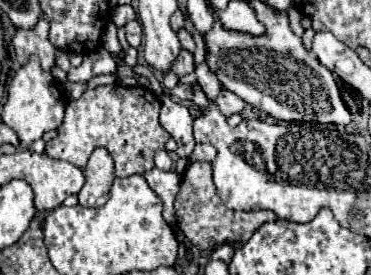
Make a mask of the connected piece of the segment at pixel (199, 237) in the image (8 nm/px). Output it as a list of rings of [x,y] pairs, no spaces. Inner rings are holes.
[[[190,162],[186,172],[182,174],[180,194],[176,198],[176,218],[178,228],[184,236],[200,250],[214,250],[220,244],[244,244],[260,224],[276,220],[274,212],[236,212],[228,210],[216,194],[216,186],[212,182],[212,166],[208,162]]]

